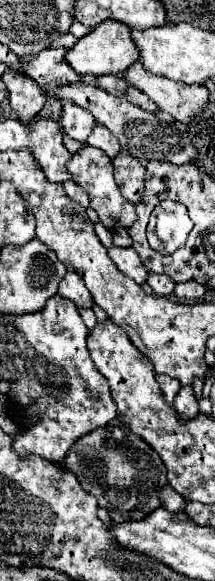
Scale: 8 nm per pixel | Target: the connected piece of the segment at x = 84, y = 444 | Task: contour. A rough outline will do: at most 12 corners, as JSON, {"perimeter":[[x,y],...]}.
{"perimeter":[[119,418],[63,466],[113,522],[161,506],[165,464]]}

